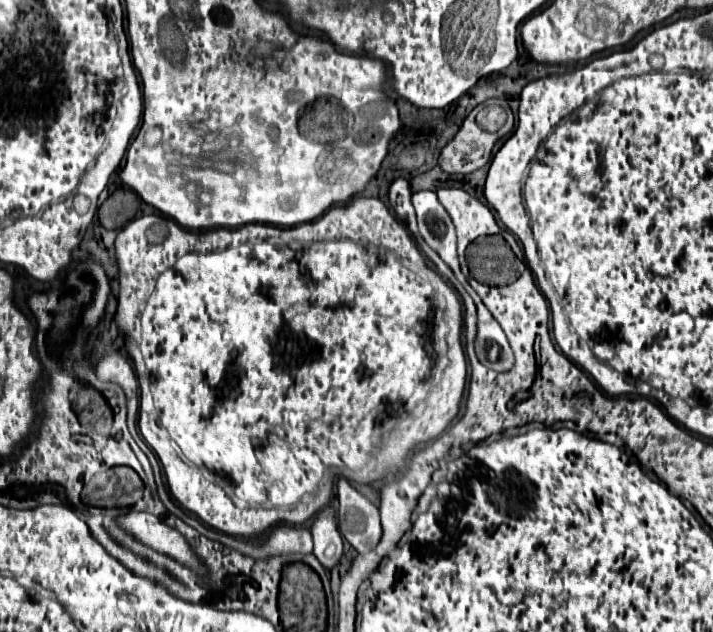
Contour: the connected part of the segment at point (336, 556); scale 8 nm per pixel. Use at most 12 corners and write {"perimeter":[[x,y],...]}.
{"perimeter":[[331,508],[311,526],[313,554],[327,570],[343,556],[343,538]]}

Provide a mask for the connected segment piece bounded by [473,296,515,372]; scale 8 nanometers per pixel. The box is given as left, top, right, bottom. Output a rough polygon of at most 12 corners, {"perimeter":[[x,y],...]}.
{"perimeter":[[473,296],[479,312],[475,352],[497,372],[515,364],[507,336]]}

